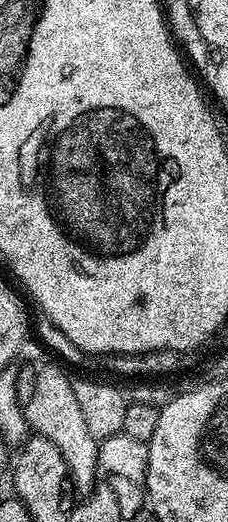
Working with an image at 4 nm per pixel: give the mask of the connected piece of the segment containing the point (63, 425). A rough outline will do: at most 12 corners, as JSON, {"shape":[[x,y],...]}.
{"shape":[[44,367],[25,403],[27,427],[73,466],[73,489],[100,478],[99,439],[74,382]]}

